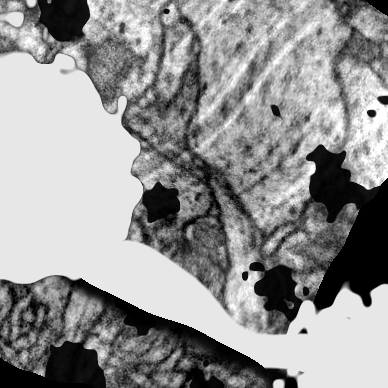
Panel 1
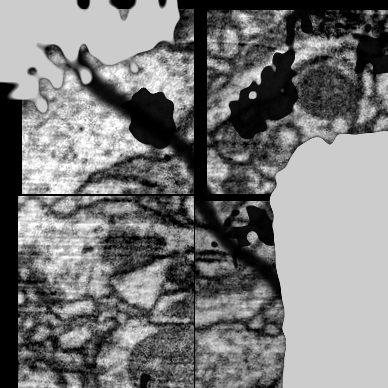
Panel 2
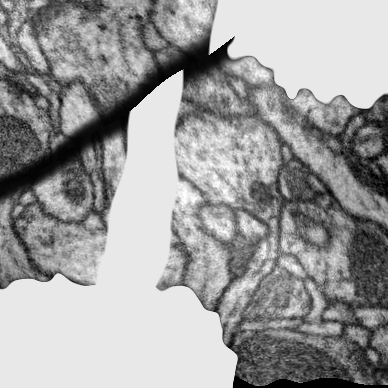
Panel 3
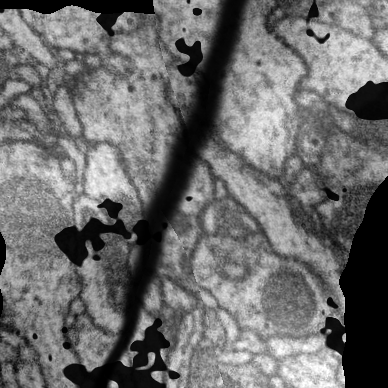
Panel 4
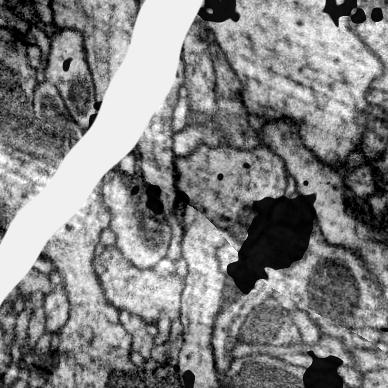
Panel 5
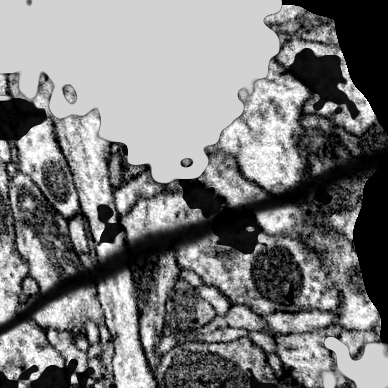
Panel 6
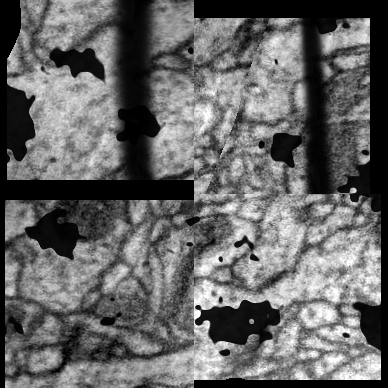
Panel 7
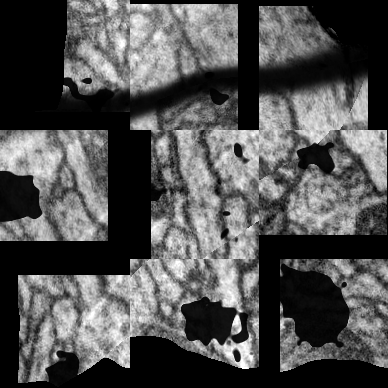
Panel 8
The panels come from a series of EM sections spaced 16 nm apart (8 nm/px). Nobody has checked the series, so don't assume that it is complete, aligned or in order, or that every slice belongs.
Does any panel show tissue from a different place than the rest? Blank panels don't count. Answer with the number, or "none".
none

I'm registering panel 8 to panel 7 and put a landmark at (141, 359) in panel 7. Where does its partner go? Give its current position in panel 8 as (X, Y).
(238, 277)

